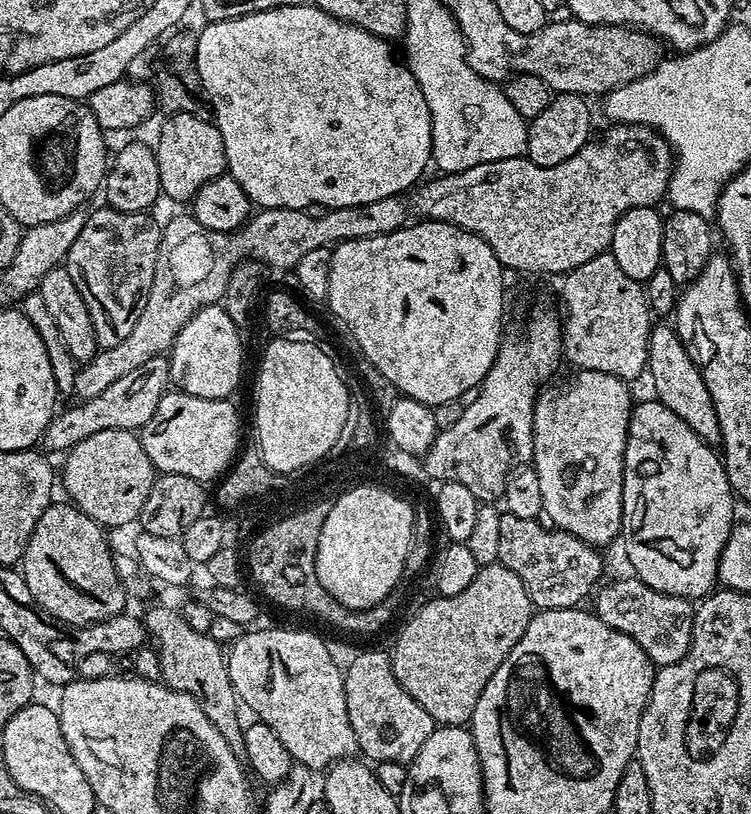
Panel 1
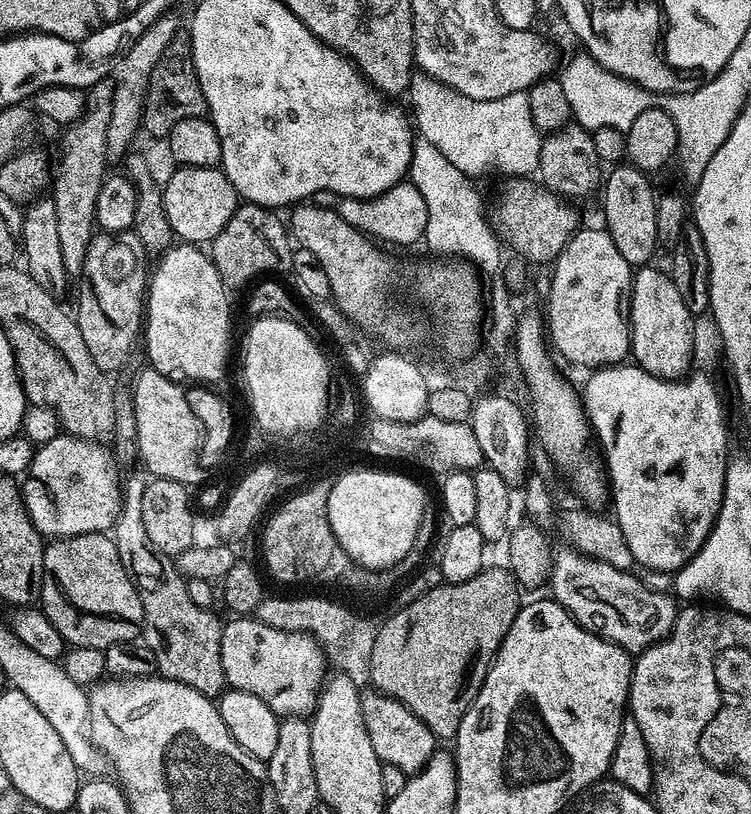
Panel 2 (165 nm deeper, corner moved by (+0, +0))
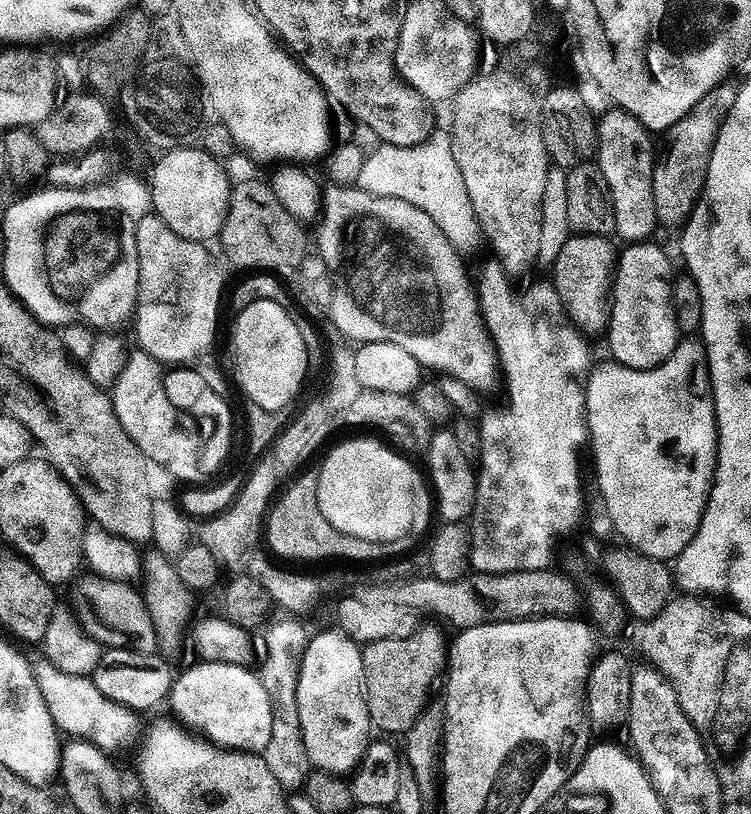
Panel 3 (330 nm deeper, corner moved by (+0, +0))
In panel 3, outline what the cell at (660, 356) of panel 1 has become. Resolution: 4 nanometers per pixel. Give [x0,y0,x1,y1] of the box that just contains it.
[608,242,682,370]

